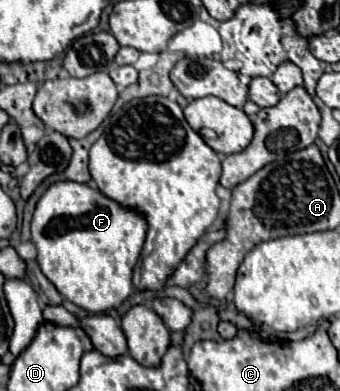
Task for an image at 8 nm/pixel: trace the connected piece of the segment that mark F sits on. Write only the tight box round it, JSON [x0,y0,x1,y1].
[32,180,148,314]

